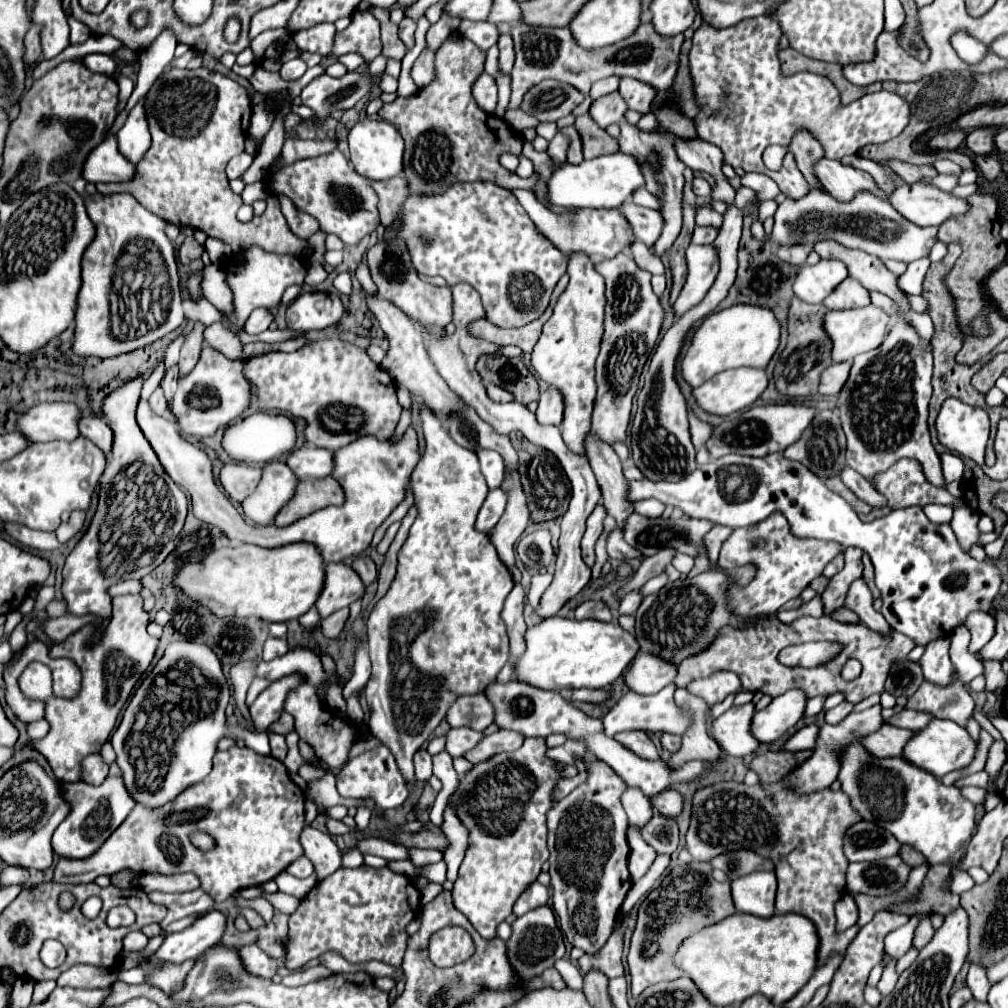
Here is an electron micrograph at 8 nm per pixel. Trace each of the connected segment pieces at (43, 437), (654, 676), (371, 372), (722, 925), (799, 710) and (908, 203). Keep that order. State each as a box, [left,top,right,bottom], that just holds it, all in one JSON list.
[[16,402,80,442],[624,654,678,694],[244,340,402,450],[674,914,818,1006],[752,690,806,744],[890,182,968,226]]

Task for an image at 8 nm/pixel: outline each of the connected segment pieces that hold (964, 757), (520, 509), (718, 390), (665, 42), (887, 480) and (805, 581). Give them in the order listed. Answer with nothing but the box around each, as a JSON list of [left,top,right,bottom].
[[902,718,976,778],[490,470,530,568],[692,368,768,416],[510,22,684,110],[874,458,964,508],[718,512,842,616]]

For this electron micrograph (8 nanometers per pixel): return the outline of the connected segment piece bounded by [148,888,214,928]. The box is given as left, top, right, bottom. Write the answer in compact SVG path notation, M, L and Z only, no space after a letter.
M202 888L192 890L192 892L184 892L184 894L162 894L162 892L150 892L148 898L154 904L164 904L168 908L168 918L162 920L162 928L166 928L170 922L180 920L184 916L190 914L204 914L208 912L214 902L212 898L208 898L208 894L204 894Z

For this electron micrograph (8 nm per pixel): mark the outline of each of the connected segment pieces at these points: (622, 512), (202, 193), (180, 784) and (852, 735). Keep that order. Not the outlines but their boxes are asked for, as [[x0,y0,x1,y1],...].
[[586,434,634,530],[98,68,308,256],[110,648,250,808],[788,704,882,792]]

